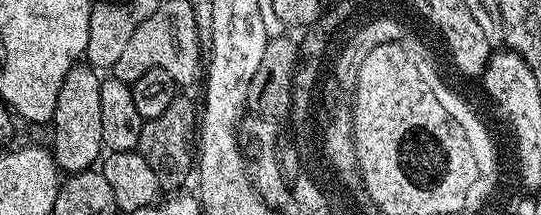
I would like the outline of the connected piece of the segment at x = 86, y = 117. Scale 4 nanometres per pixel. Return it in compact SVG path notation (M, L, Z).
M77 62L62 78L62 90L58 90L58 102L50 121L50 151L55 157L59 171L64 174L87 172L92 164L101 159L104 143L102 142L102 109L99 71L93 70L87 63Z

